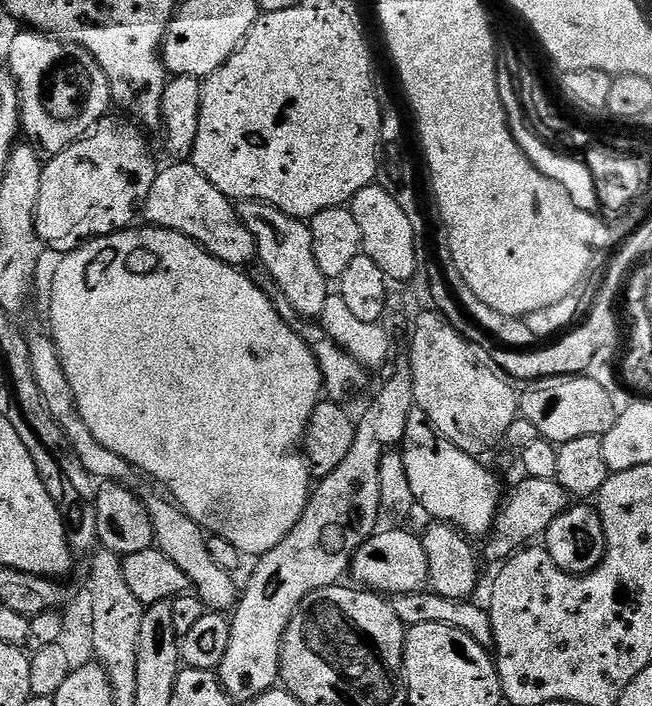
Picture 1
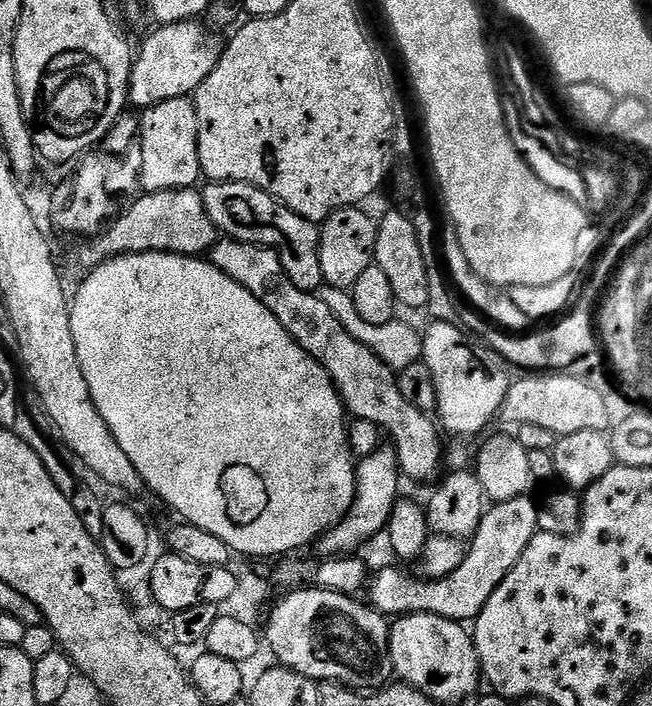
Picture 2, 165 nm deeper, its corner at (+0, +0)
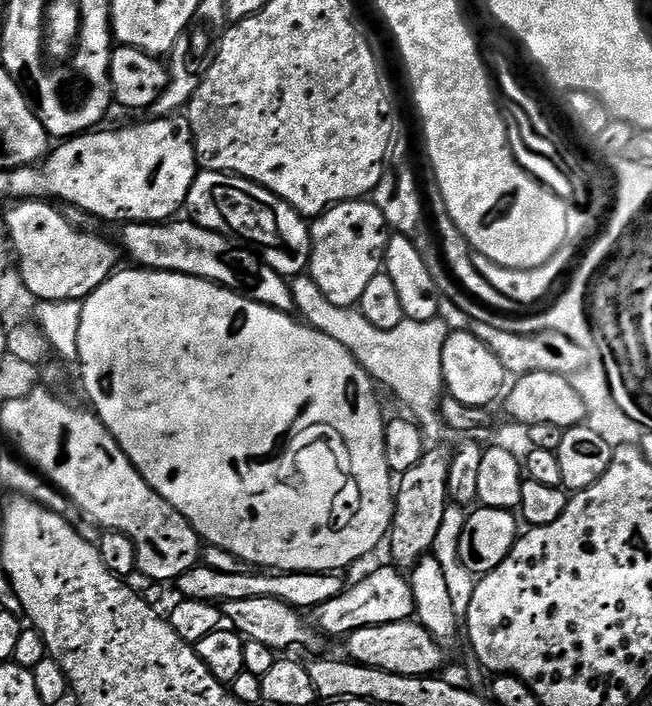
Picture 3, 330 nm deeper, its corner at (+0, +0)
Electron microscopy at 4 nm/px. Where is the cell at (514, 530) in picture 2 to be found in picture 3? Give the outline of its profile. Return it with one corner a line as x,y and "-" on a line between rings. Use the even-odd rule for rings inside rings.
387,567
376,568
373,572
366,573
357,584
349,583
342,594
330,598
330,602
319,604
314,609
317,624
315,627
328,636
346,638
354,630
411,619
416,608
409,577
402,574
399,567

